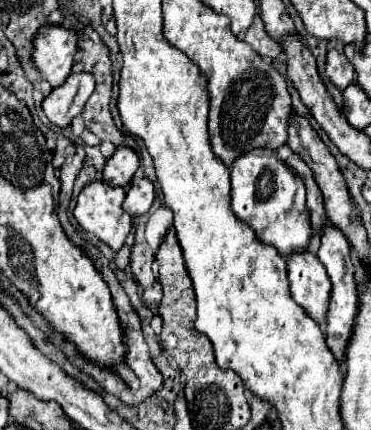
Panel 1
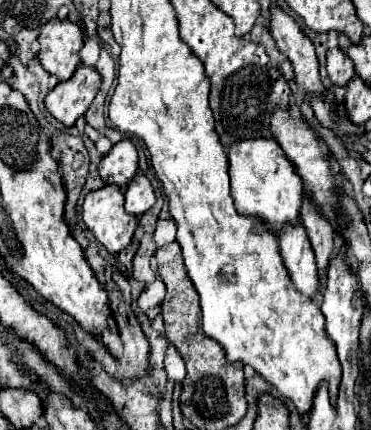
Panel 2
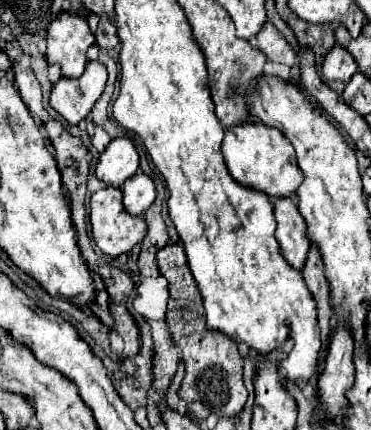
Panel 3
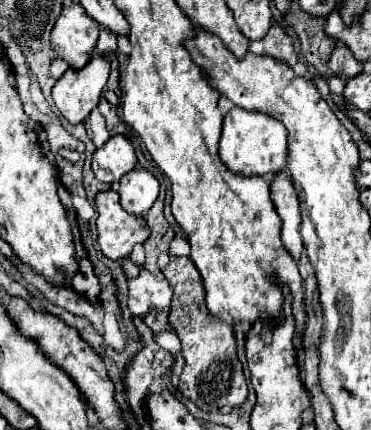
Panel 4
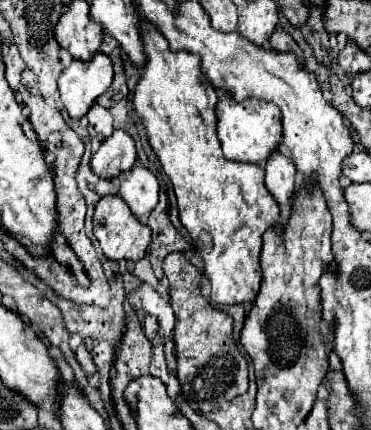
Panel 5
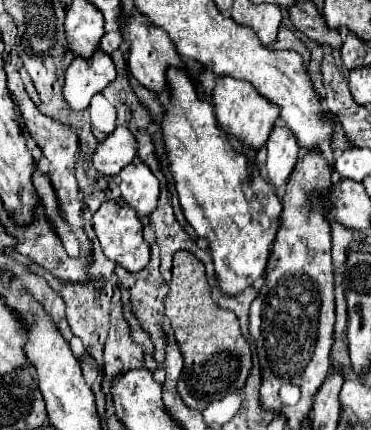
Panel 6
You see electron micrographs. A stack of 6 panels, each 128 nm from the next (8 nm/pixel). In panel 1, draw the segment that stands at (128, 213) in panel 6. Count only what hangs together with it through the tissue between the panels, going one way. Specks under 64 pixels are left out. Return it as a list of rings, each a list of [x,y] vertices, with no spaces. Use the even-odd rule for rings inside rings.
[[[94,180],[94,182],[86,184],[86,186],[80,190],[80,194],[78,194],[78,198],[76,198],[76,206],[74,206],[74,218],[76,218],[76,222],[78,222],[86,232],[94,234],[100,242],[108,244],[114,252],[118,252],[118,250],[122,248],[122,244],[124,244],[124,240],[126,240],[126,236],[128,236],[128,232],[130,232],[130,228],[132,228],[132,224],[130,224],[130,214],[126,214],[124,208],[122,208],[124,196],[126,196],[124,188],[120,188],[120,186],[110,186],[110,184],[104,182],[104,180]]]

